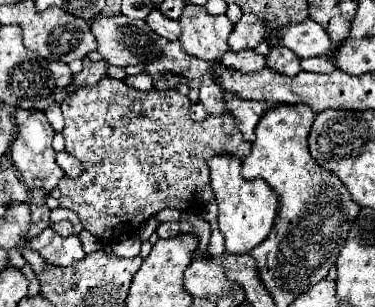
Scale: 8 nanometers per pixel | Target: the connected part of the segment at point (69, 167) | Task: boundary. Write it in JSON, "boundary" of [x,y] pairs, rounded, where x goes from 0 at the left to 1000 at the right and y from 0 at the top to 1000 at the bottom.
{"boundary":[[[176,492],[149,505],[149,531],[155,531],[155,544],[171,557],[171,570],[187,577],[187,583],[203,583],[203,577],[219,564],[213,524],[203,524],[203,518],[197,518],[192,505],[181,505]]]}

